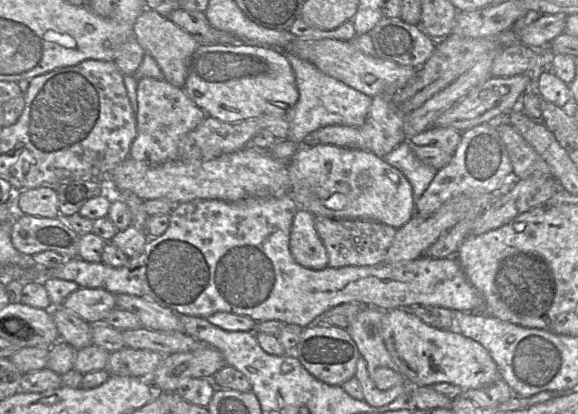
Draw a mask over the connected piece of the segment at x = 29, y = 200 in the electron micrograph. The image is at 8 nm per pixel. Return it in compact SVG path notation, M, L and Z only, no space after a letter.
M55 187L25 189L18 196L18 206L26 215L56 218L60 215Z

